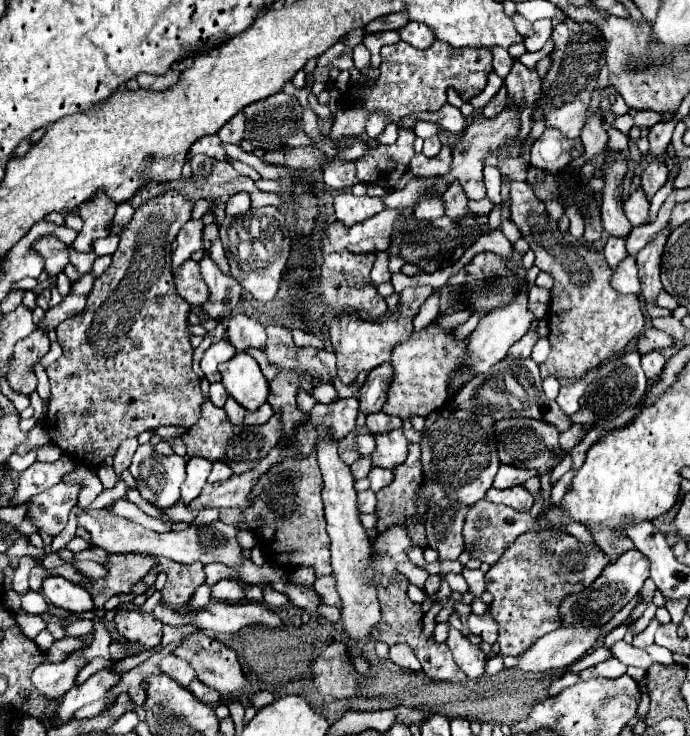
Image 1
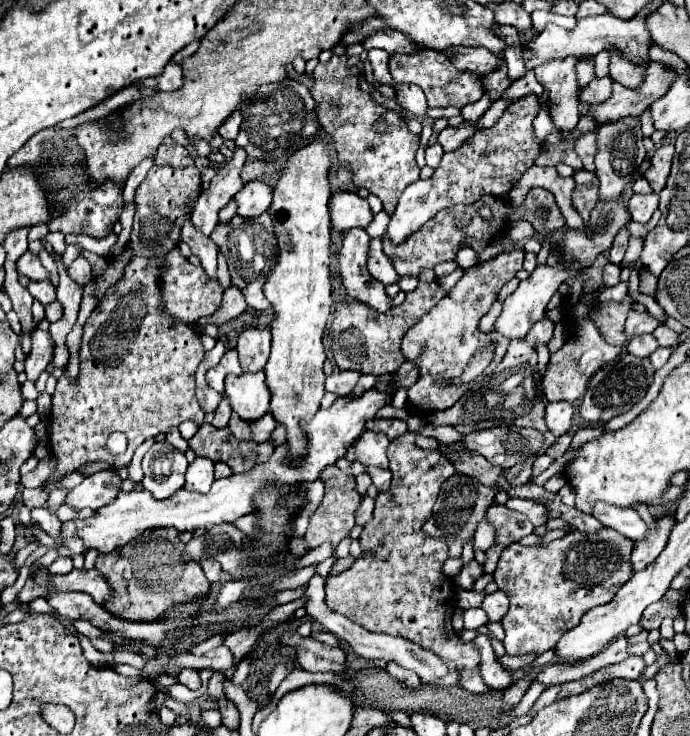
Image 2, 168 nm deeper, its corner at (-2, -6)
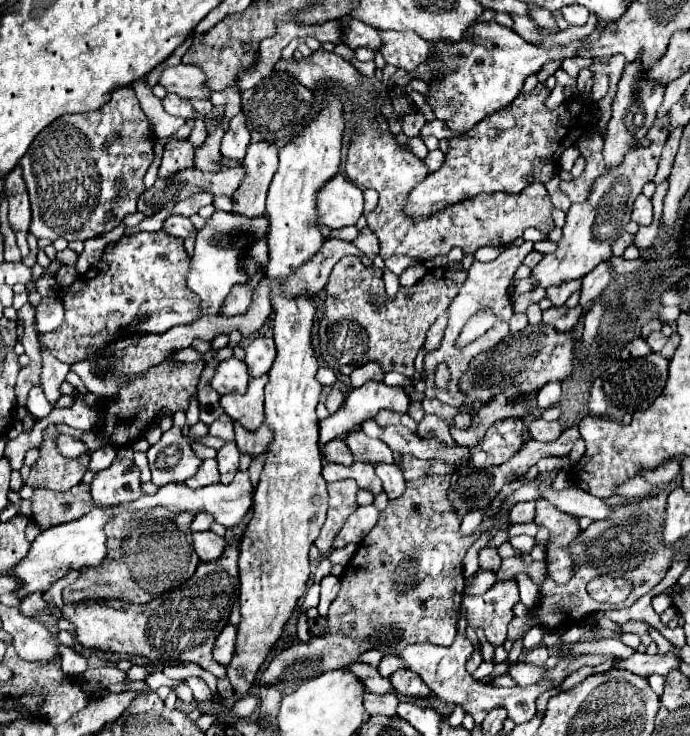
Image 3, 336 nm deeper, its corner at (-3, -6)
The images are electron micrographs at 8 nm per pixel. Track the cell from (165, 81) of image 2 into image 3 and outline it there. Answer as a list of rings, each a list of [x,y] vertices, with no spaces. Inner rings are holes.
[[[169,66],[161,72],[159,84],[167,90],[177,94],[179,98],[209,98],[207,88],[203,88],[203,72],[195,66]]]

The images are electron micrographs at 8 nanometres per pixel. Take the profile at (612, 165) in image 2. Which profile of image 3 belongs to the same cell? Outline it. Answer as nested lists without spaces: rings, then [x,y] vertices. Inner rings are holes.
[[[631,64],[625,66],[623,70],[623,78],[619,80],[617,86],[617,94],[613,100],[613,116],[607,124],[607,134],[605,134],[605,144],[603,144],[603,158],[605,158],[605,166],[607,170],[617,168],[625,154],[637,148],[637,142],[649,132],[649,128],[653,126],[655,120],[655,112],[663,102],[663,92],[665,88],[659,88],[659,84],[643,84],[643,88],[637,88],[639,84],[635,84],[635,76],[641,76],[643,72],[639,72],[639,68],[631,68]]]

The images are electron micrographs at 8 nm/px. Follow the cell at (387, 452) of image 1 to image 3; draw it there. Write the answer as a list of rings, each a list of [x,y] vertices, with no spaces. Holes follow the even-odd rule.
[[[353,432],[351,436],[347,436],[345,442],[353,458],[359,462],[367,462],[367,464],[379,464],[379,462],[391,464],[393,462],[393,452],[383,440],[369,438],[363,432]]]

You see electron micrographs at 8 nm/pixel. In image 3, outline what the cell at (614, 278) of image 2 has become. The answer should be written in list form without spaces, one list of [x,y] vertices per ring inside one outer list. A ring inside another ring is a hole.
[[[601,262],[595,270],[591,270],[585,278],[583,278],[583,288],[581,288],[581,300],[579,304],[583,308],[587,308],[595,298],[599,298],[603,294],[603,290],[609,286],[611,282],[611,266],[609,262]]]

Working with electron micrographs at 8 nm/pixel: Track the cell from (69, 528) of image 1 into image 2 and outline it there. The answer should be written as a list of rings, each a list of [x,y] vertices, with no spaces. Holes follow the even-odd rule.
[[[154,438],[146,440],[146,442],[144,442],[136,452],[134,452],[134,458],[132,458],[132,462],[130,462],[130,468],[128,468],[128,470],[130,470],[130,478],[136,480],[138,484],[142,482],[142,466],[140,466],[140,464],[142,464],[142,456],[148,452],[150,446],[154,446],[154,442],[156,442]]]

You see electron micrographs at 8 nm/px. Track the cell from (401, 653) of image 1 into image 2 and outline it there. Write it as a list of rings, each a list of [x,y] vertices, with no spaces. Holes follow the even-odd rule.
[[[390,662],[390,664],[386,666],[386,670],[390,672],[390,676],[394,676],[398,682],[402,682],[402,684],[406,684],[406,686],[410,686],[410,688],[416,688],[416,686],[420,684],[416,672],[410,672],[410,670],[406,670],[406,668],[400,668],[400,666],[394,664],[394,662]]]

